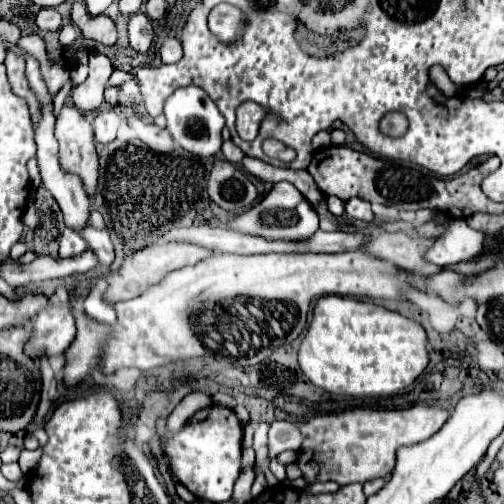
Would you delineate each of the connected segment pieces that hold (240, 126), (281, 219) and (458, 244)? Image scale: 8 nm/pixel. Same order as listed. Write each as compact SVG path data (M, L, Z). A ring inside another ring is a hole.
M253 101L241 103L237 107L237 133L245 141L253 141L259 133L259 125L263 121L265 109Z
M279 181L273 185L273 189L249 211L243 211L229 219L229 229L245 235L257 235L263 239L273 239L273 241L305 241L311 239L317 229L319 229L319 217L315 207L301 195L295 185L289 181Z
M453 219L447 233L441 235L426 253L425 259L441 267L477 259L485 251L485 231L473 231L465 219Z

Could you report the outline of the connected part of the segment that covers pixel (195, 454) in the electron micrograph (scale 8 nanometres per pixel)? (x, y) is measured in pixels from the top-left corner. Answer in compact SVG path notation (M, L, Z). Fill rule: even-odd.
M209 405L197 411L181 431L167 441L167 455L179 483L183 483L197 499L211 503L229 501L241 473L241 435L243 427L231 409Z

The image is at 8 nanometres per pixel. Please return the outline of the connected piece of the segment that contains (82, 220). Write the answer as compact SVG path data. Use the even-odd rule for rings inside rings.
M23 55L23 57L25 57L25 61L27 61L27 71L25 71L25 75L27 75L27 79L29 79L29 85L33 87L33 91L37 93L37 97L39 97L39 101L41 101L41 105L43 105L43 109L41 109L41 123L39 123L39 127L37 127L37 131L35 131L37 161L39 161L43 185L45 185L45 189L49 189L51 195L57 199L57 203L59 203L59 207L61 207L61 211L63 211L63 217L65 217L65 225L71 227L73 231L81 233L81 231L89 225L91 201L89 201L89 197L87 197L87 193L85 193L85 189L83 189L81 179L79 179L77 175L63 173L61 167L59 167L59 159L57 159L59 143L57 143L57 139L55 139L55 135L53 135L53 127L55 127L55 117L53 117L53 113L51 113L53 101L51 101L51 97L49 97L49 93L47 93L47 89L45 89L45 81L43 81L43 77L41 77L39 63L37 63L33 57L29 57L29 55Z

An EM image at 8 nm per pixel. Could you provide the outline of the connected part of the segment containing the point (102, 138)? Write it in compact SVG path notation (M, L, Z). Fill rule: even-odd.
M101 111L95 117L93 127L95 127L95 141L109 143L109 141L115 139L115 133L117 133L117 127L119 127L119 117L113 111Z

